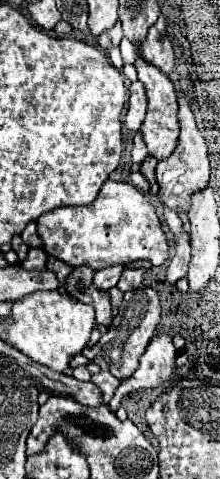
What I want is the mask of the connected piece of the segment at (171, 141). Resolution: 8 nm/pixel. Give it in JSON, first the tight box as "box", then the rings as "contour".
{"box":[134,55,180,161],"contour":[[[138,55],[134,65],[138,69],[138,79],[144,83],[146,97],[148,97],[148,111],[146,111],[146,119],[140,127],[140,133],[142,133],[142,139],[144,139],[146,147],[148,147],[148,155],[162,161],[164,157],[170,157],[170,153],[176,149],[176,143],[178,143],[178,133],[180,133],[178,93],[176,93],[172,81],[160,69],[154,69],[154,65],[142,61],[140,55]]]}

